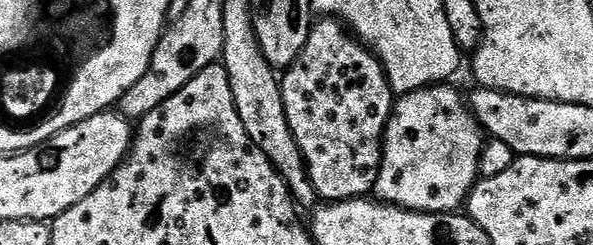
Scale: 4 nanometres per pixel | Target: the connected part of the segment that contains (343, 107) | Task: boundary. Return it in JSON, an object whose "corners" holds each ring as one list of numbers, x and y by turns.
{"corners":[[321,17,310,26,307,45,303,45,297,60,284,68,280,81,287,125,291,125,291,133,305,158,307,177,318,196,329,203,368,196,377,185,385,126,395,102,393,86,377,56,354,38,344,23,332,17]]}

